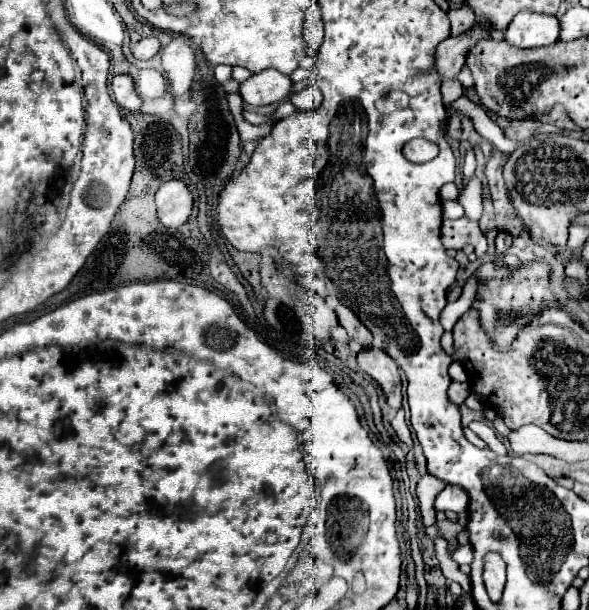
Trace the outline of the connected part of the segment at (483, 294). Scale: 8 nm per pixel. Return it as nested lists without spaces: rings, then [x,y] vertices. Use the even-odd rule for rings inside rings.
[[[486,262],[478,268],[478,296],[474,300],[474,308],[482,314],[482,326],[488,332],[488,336],[498,344],[498,350],[510,348],[512,340],[518,336],[520,328],[526,326],[526,322],[532,320],[534,314],[538,314],[542,308],[558,306],[558,300],[548,288],[548,266],[546,264],[532,264],[522,266],[514,272],[506,272],[502,268],[496,268],[492,262]]]

